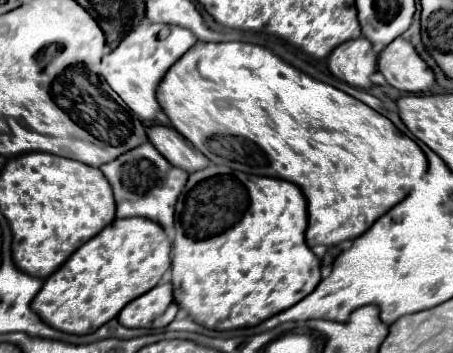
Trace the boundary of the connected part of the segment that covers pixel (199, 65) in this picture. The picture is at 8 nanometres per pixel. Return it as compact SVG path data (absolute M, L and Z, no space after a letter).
M228 41L228 43L196 43L194 49L190 49L190 53L182 55L170 69L170 73L166 73L166 77L162 79L162 85L158 85L158 103L162 105L162 111L168 115L172 127L186 137L202 155L206 155L212 163L216 165L226 165L244 173L252 173L252 175L268 175L268 177L278 177L278 179L286 179L292 181L294 185L298 185L308 201L308 229L306 229L306 243L308 247L314 245L338 245L346 239L356 239L358 235L362 235L378 217L382 217L388 209L392 209L396 203L400 203L412 189L412 185L426 173L428 161L426 155L422 153L422 149L406 135L402 135L390 119L386 119L384 115L376 113L374 109L370 109L368 105L362 105L358 99L346 95L344 91L326 85L322 81L312 79L310 75L298 71L296 67L292 67L290 63L282 61L278 55L274 55L270 49L260 47L260 45L252 45L252 43L242 43L242 41Z

